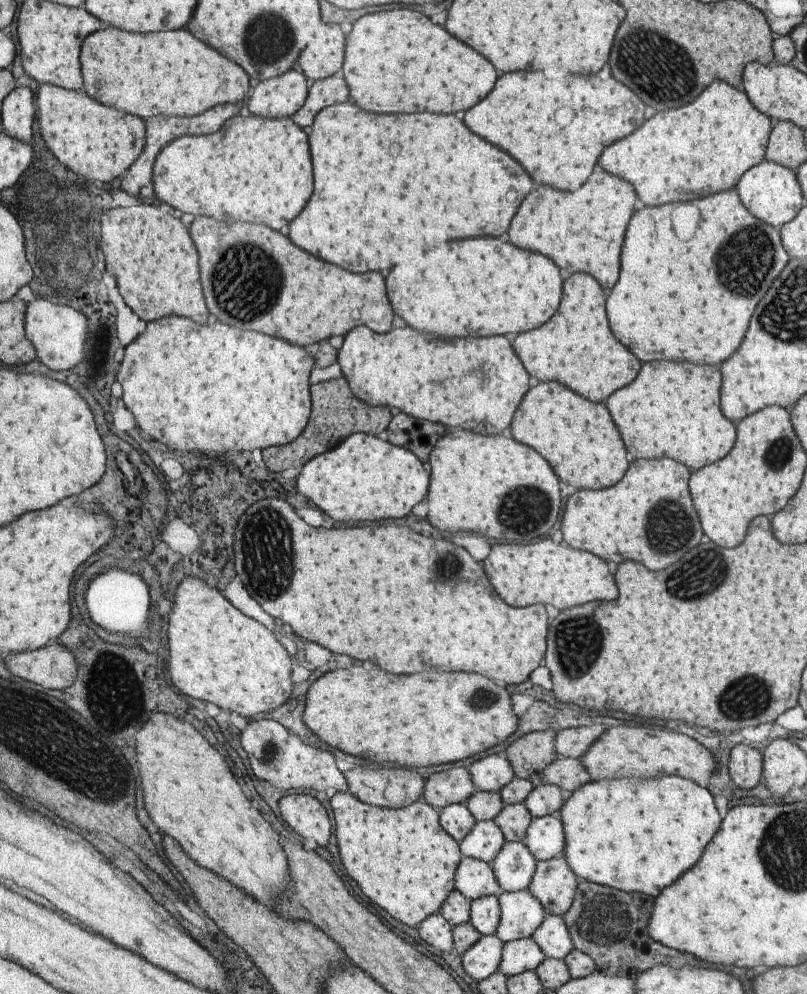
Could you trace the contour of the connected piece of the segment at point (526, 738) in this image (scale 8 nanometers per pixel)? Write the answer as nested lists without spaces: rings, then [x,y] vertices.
[[[555,730],[532,731],[520,736],[504,751],[514,765],[515,776],[530,780],[533,786],[542,785],[542,770],[551,764],[556,756]]]

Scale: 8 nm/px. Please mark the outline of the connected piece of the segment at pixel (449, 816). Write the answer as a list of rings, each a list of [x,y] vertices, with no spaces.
[[[452,803],[439,810],[440,824],[459,842],[467,838],[477,820],[466,803]]]

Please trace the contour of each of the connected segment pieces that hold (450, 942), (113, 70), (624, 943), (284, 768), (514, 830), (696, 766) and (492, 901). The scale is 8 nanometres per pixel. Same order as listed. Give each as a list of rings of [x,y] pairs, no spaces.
[[[439,912],[424,919],[417,929],[420,938],[436,950],[448,952],[455,947],[454,926]]]
[[[104,27],[86,37],[81,46],[80,70],[84,81],[82,92],[146,121],[151,116],[193,117],[203,115],[210,107],[234,104],[250,95],[247,72],[235,61],[204,44],[187,28],[153,33],[135,33],[116,27]]]
[[[579,879],[575,902],[562,917],[571,931],[575,948],[594,960],[596,971],[608,976],[622,974],[635,978],[638,972],[647,971],[656,965],[664,964],[672,968],[688,965],[686,954],[652,940],[648,924],[654,906],[654,897],[637,892],[627,893]]]
[[[264,716],[252,718],[243,730],[240,742],[257,778],[270,782],[278,790],[314,788],[318,792],[326,792],[328,788],[334,788],[337,793],[348,791],[347,778],[338,770],[334,756],[328,750],[316,750],[304,743],[281,722]]]
[[[524,803],[504,805],[493,821],[500,828],[505,841],[522,842],[533,816]]]
[[[628,724],[607,727],[606,732],[592,744],[588,746],[586,754],[580,758],[584,764],[586,772],[590,774],[591,781],[600,779],[655,779],[662,775],[676,775],[695,781],[696,784],[703,785],[704,788],[711,786],[711,778],[716,772],[716,759],[712,752],[704,748],[703,744],[694,740],[691,736],[677,733],[673,725],[669,727],[659,726],[628,726]]]
[[[497,895],[471,901],[469,922],[481,935],[494,935],[499,927],[501,915],[502,909]]]

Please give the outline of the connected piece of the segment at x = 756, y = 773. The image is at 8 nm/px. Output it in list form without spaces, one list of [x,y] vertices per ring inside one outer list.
[[[746,744],[732,748],[728,762],[731,785],[744,790],[758,786],[762,778],[762,756],[759,750]]]

